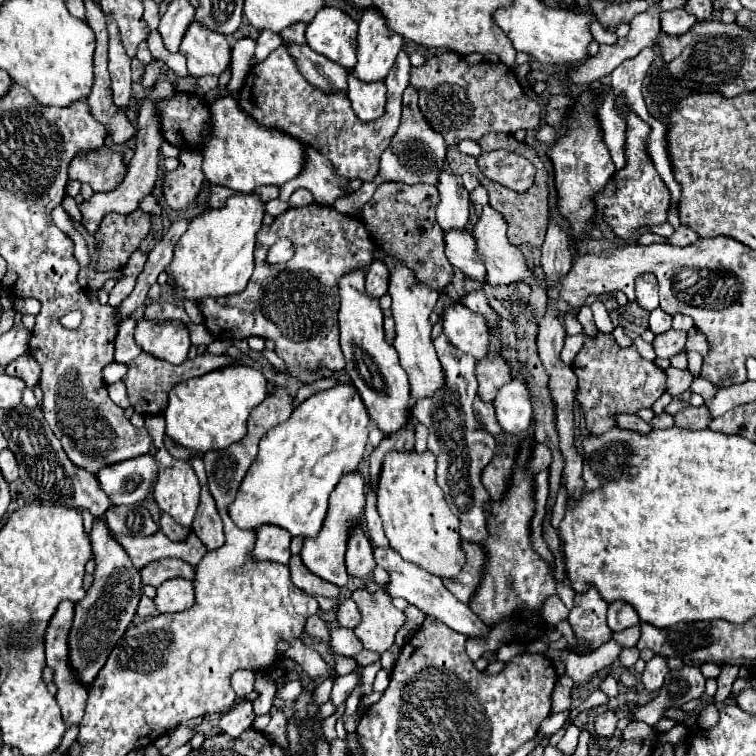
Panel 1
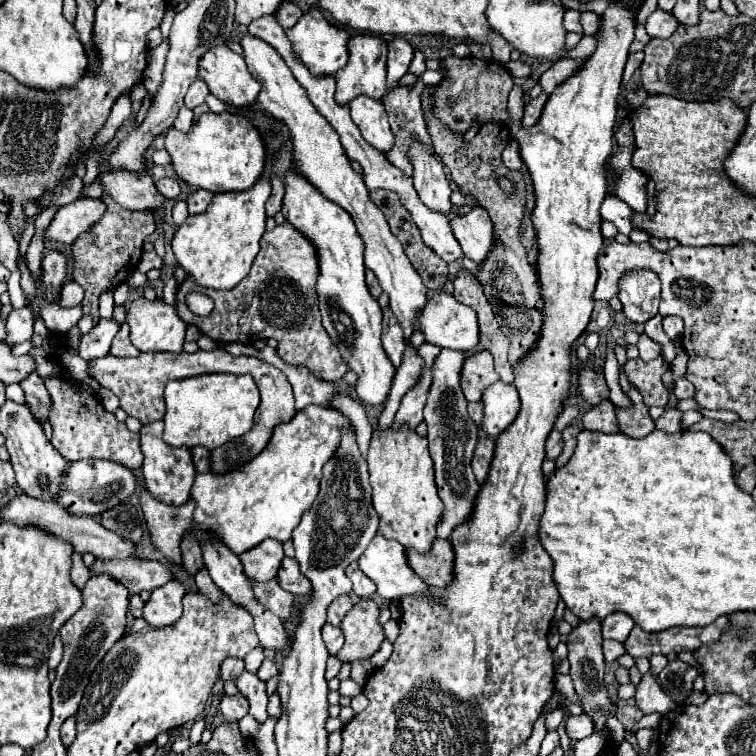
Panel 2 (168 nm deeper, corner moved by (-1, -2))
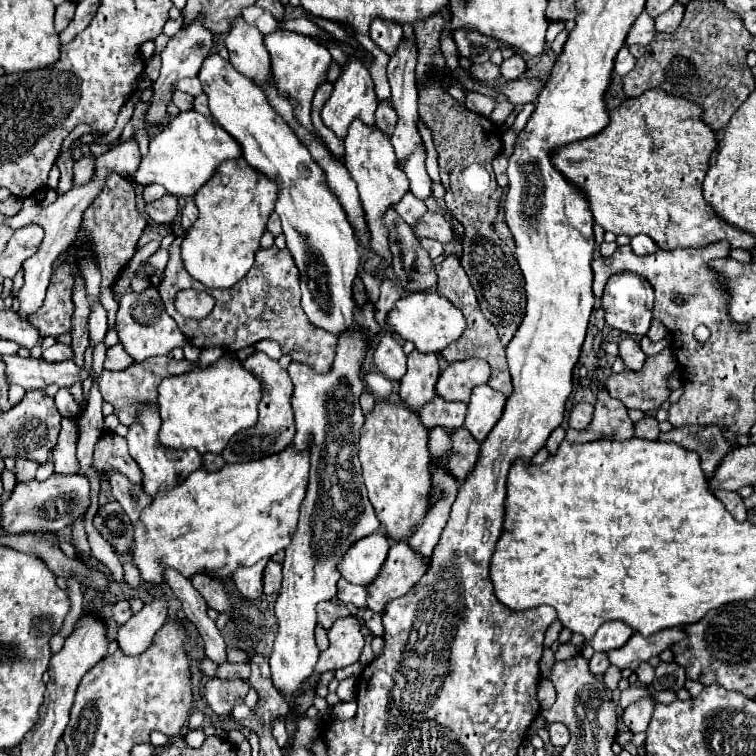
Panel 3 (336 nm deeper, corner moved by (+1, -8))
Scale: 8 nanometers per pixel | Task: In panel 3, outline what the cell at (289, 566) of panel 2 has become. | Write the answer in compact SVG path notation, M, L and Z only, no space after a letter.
M269 561L263 575L263 591L265 595L273 595L279 591L279 587L281 587L281 563Z

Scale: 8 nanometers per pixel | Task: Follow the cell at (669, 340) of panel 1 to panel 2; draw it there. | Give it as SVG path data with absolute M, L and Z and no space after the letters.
M645 333L641 335L641 339L639 339L639 343L637 343L637 349L639 349L639 357L641 357L643 361L657 359L657 357L661 357L661 353L663 353L663 349L659 349L659 345L655 345Z

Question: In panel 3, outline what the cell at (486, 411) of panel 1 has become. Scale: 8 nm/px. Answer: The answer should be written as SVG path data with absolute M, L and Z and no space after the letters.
M435 395L435 399L425 403L425 407L419 411L419 417L421 417L421 423L429 429L441 425L441 427L453 431L457 427L463 427L465 413L467 413L465 403L451 403L451 401L441 399L439 395Z

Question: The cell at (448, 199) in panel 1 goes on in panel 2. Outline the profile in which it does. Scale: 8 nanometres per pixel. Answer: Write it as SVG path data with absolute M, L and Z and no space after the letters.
M415 141L407 151L407 157L413 163L413 185L417 189L419 199L431 209L441 215L449 215L453 209L451 203L451 187L443 163L429 155L427 149Z

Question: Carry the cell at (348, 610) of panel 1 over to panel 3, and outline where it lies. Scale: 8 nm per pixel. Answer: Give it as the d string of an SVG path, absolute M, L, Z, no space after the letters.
M325 601L325 603L319 603L317 605L317 621L329 629L337 619L341 617L347 617L349 615L349 609L345 605L339 605L339 603L333 603L333 601Z

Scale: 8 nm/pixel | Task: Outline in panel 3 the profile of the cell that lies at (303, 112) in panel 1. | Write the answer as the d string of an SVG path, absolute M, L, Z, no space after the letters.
M375 19L369 27L369 35L375 45L379 45L387 55L393 55L397 43L403 39L403 29L399 23L385 23L385 19Z

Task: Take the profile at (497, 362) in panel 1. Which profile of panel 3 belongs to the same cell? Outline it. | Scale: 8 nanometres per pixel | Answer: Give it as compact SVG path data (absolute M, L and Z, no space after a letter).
M465 359L449 363L437 379L437 395L445 401L463 401L471 397L475 385L487 383L491 375L489 363L485 359Z

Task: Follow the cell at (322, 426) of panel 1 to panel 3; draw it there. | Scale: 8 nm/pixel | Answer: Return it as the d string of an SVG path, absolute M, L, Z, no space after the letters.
M291 445L277 455L263 457L249 463L231 463L221 471L193 471L177 487L165 487L159 491L151 505L143 509L137 523L133 523L133 545L119 559L121 563L133 561L141 573L141 579L159 585L165 581L165 569L175 569L183 577L193 573L207 573L211 577L225 579L237 567L251 567L263 557L273 557L279 549L291 543L291 533L297 527L299 505L307 491L309 477L309 451L295 451Z

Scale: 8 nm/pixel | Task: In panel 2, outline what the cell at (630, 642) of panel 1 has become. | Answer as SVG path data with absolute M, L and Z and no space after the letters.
M603 641L603 655L605 655L605 661L615 661L617 657L621 657L625 653L625 643L621 641Z

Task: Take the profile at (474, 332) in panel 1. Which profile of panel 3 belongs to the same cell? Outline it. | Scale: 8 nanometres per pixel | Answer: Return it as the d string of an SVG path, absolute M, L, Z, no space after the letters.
M419 291L417 295L405 295L395 303L395 307L389 311L387 327L389 331L393 331L393 335L411 341L417 347L417 351L439 353L449 343L461 337L461 333L465 331L465 317L453 303L437 295L435 291Z

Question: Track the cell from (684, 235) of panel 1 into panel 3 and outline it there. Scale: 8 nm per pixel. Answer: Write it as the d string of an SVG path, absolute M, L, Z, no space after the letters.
M635 235L635 237L631 239L631 249L633 249L633 253L637 253L637 255L647 255L647 253L657 251L659 247L653 243L651 237L647 237L647 235Z

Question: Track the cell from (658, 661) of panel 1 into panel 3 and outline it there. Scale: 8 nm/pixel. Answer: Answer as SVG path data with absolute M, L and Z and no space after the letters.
M639 699L623 711L621 719L631 733L643 733L651 721L651 715L653 715L653 701L651 699Z

